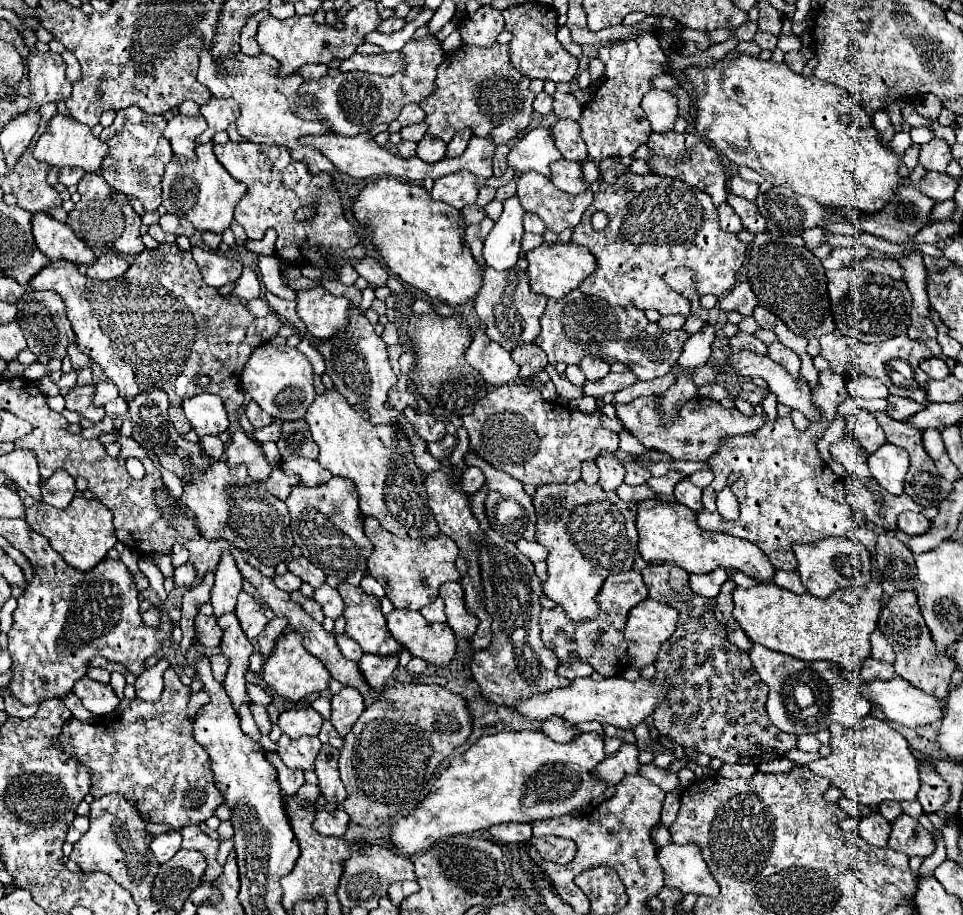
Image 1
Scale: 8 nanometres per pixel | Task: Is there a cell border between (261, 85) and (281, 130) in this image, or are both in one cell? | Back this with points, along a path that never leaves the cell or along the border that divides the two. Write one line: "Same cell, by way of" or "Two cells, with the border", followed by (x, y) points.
Same cell, by way of (269, 93)

